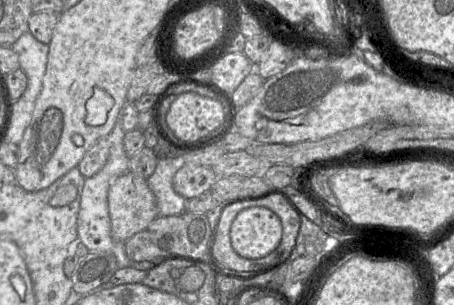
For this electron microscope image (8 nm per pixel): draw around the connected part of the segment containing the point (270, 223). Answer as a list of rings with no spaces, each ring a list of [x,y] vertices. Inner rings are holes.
[[[264,207],[242,210],[230,228],[233,250],[246,259],[261,259],[279,246],[283,227],[280,218]]]

